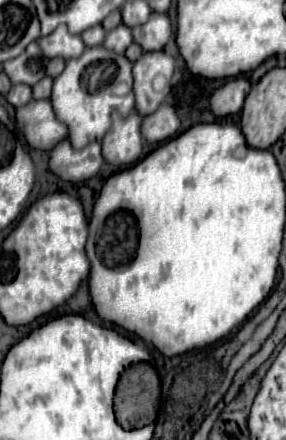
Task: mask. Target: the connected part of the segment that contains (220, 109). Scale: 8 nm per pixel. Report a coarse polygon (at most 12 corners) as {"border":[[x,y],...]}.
{"border":[[235,78],[211,96],[219,118],[241,112],[249,86]]}

